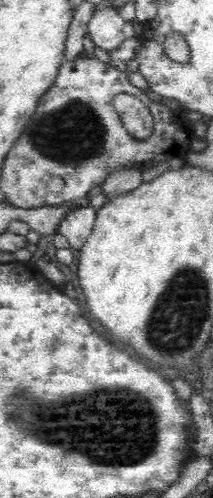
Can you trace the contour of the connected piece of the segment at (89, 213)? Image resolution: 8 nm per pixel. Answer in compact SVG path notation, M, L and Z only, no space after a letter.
M87 206L67 213L60 222L57 233L61 233L73 248L81 248L92 233L96 210L95 207Z

